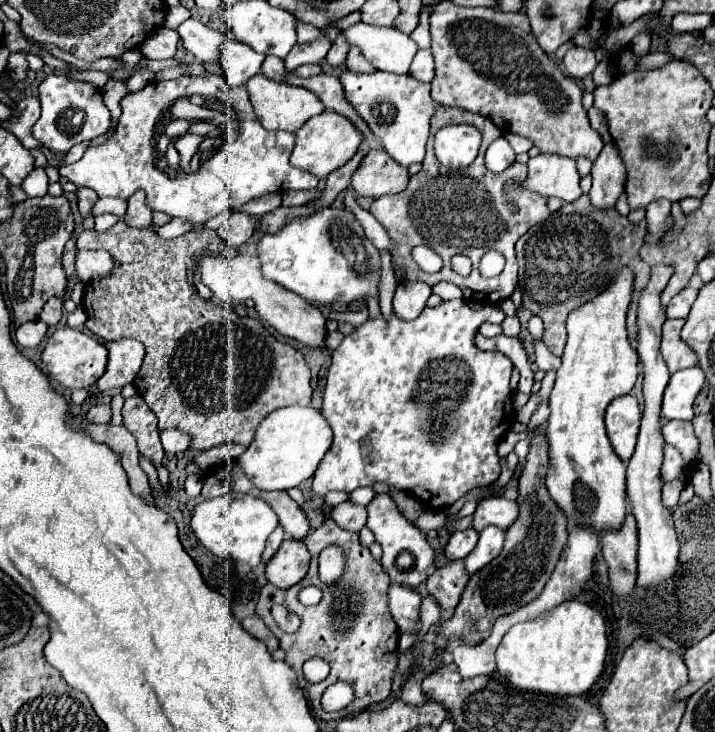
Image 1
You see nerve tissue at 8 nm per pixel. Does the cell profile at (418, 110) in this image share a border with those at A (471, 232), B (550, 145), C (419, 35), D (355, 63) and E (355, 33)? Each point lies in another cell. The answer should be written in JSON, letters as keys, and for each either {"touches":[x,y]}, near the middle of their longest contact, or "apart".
{"A":{"touches":[429,134]},"B":{"touches":[431,95]},"C":"apart","D":{"touches":[360,72]},"E":{"touches":[392,72]}}

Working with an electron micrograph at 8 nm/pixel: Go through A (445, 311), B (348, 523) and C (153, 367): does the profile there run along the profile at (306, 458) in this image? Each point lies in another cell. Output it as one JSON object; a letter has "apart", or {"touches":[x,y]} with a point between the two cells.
{"A":{"touches":[331,441]},"B":"apart","C":{"touches":[272,412]}}

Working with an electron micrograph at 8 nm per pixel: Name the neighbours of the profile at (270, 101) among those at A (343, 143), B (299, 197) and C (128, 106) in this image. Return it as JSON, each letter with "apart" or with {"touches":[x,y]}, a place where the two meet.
{"A":{"touches":[307,120]},"B":"apart","C":{"touches":[259,119]}}

